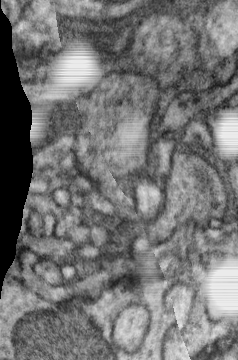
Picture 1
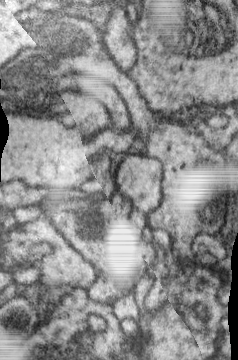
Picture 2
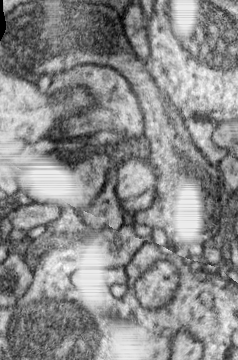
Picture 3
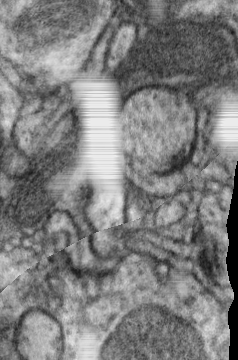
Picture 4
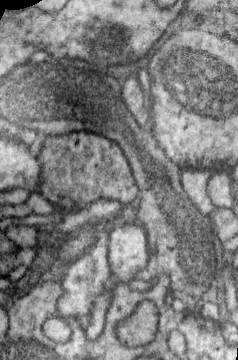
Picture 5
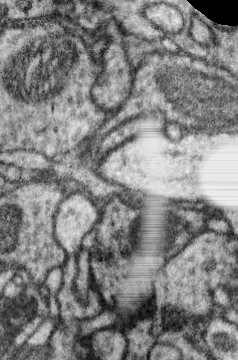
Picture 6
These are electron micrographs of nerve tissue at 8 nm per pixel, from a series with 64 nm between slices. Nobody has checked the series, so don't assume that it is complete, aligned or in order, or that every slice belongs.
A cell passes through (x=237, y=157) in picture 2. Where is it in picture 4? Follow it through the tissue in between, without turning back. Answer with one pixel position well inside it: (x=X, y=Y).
(x=17, y=164)

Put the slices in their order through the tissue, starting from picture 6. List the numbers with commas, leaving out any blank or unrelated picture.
6, 2, 3, 5, 4, 1

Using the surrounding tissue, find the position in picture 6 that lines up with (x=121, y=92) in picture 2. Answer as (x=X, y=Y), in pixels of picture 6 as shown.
(x=105, y=137)

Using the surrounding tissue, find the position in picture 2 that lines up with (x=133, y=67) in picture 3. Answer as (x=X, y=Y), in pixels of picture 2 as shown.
(x=122, y=80)

